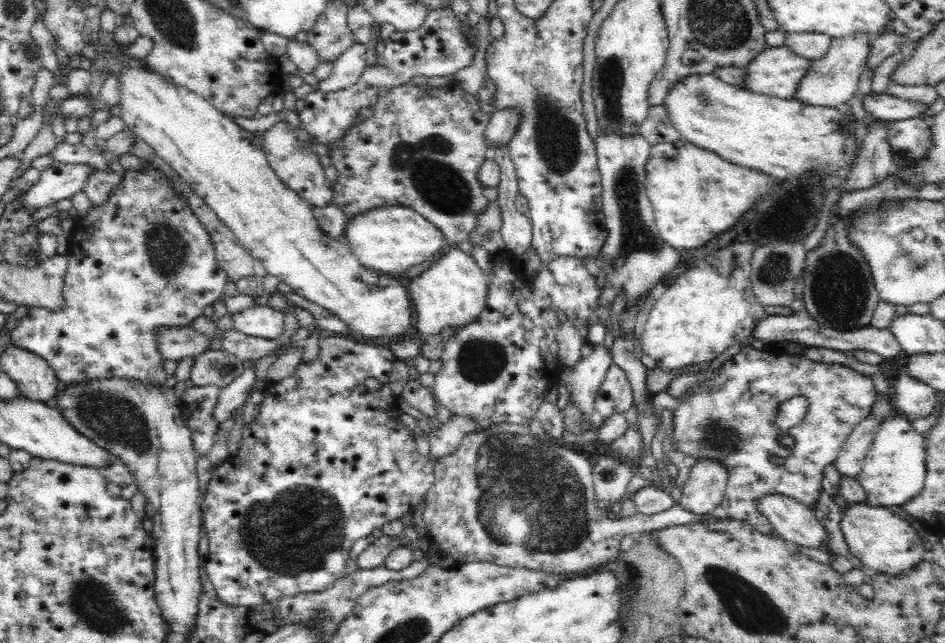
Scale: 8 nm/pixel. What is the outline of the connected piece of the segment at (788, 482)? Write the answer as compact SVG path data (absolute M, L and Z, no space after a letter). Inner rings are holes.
M742 346L737 354L726 360L721 371L713 379L692 386L678 398L682 402L673 414L674 444L686 455L709 460L718 460L726 464L729 478L720 508L730 518L744 520L761 534L774 536L772 525L768 519L758 514L755 509L755 498L766 493L778 493L792 497L796 501L809 505L816 503L821 488L824 468L837 460L838 451L844 440L866 415L872 413L872 408L879 398L877 388L872 379L864 376L850 367L838 363L815 363L802 359L797 354L786 352L774 354L752 346ZM802 394L808 402L808 410L803 415L802 422L790 430L789 435L794 439L794 446L782 446L774 418L780 402L786 402L792 396Z

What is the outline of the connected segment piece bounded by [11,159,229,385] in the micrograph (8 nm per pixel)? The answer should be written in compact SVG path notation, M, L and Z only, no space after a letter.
M143 160L143 169L122 170L121 179L118 184L108 193L106 202L91 205L83 217L77 213L72 213L75 219L75 229L69 234L67 256L67 269L64 276L64 301L66 306L60 311L48 311L45 308L30 308L24 317L17 321L16 326L11 331L11 344L24 348L41 356L54 369L60 384L78 382L84 379L93 378L128 378L146 384L164 384L167 375L162 369L163 358L159 356L153 339L153 328L155 326L188 326L190 321L202 315L204 308L213 304L215 300L222 296L224 285L229 281L224 269L216 260L216 249L212 244L211 234L204 228L202 221L195 212L192 211L187 202L186 190L182 185L175 186L166 176L162 169L156 167L154 163Z

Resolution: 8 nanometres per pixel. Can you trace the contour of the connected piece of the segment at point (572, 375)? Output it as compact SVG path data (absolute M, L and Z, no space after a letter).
M604 342L592 345L591 349L590 355L582 358L574 370L559 367L555 375L559 382L567 384L572 396L570 400L573 400L589 422L595 410L594 398L614 363L611 349Z

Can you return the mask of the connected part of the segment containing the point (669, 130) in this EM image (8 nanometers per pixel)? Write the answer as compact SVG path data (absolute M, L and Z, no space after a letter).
M664 104L651 107L646 120L640 126L640 132L651 145L674 142L681 138Z

